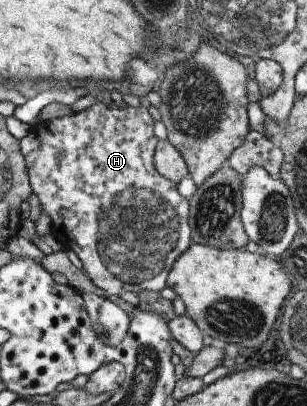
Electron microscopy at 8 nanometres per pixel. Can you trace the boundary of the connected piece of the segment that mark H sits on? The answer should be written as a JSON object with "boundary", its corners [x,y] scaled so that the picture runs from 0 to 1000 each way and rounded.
{"boundary":[[[313,251],[274,271],[241,276],[228,283],[169,291],[153,300],[130,300],[104,310],[88,333],[62,342],[62,369],[75,382],[81,411],[88,416],[91,446],[101,475],[111,475],[134,505],[134,522],[156,527],[169,554],[173,584],[202,599],[205,608],[221,608],[251,626],[267,667],[287,687],[329,714],[358,727],[388,729],[401,717],[450,719],[498,717],[518,719],[537,707],[537,692],[570,645],[570,638],[616,606],[622,594],[619,562],[612,554],[616,505],[609,488],[586,483],[573,468],[570,451],[528,436],[502,411],[498,377],[505,369],[508,335],[495,330],[495,288],[469,261],[453,256],[446,266],[417,261],[381,264],[371,251],[345,259],[336,251]]]}

